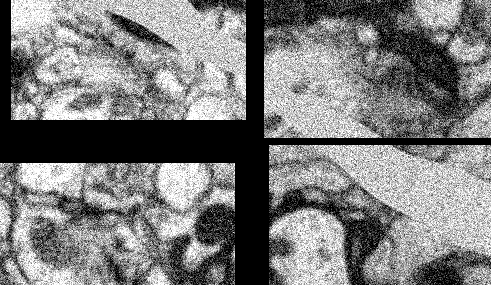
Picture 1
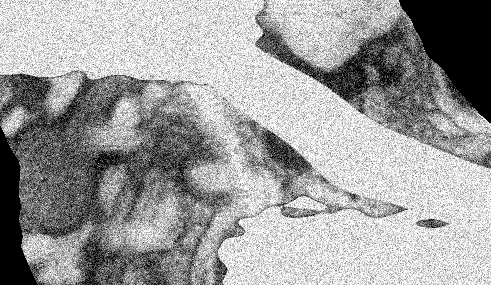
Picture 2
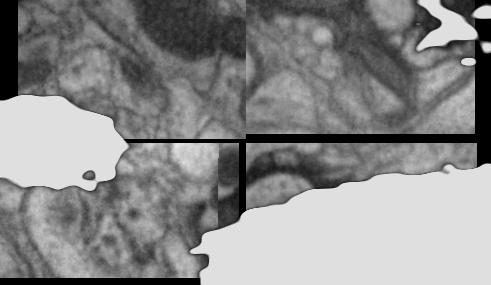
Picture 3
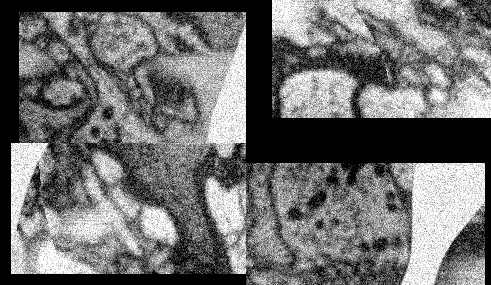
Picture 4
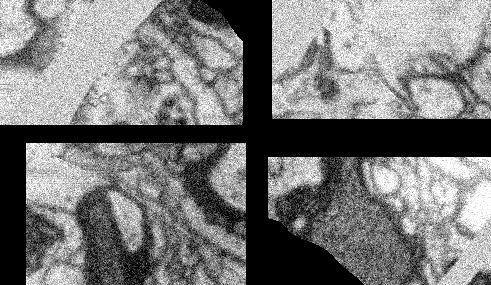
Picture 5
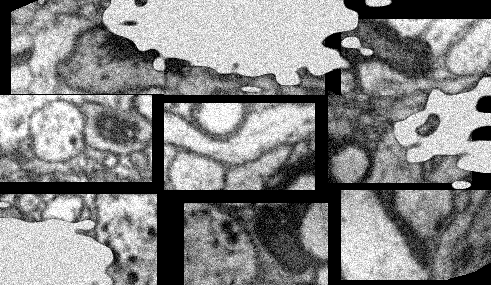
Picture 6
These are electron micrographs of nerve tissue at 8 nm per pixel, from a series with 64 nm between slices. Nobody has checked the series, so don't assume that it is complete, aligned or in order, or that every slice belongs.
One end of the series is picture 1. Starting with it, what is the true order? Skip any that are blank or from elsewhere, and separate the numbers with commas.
1, 3, 5, 6, 4, 2

